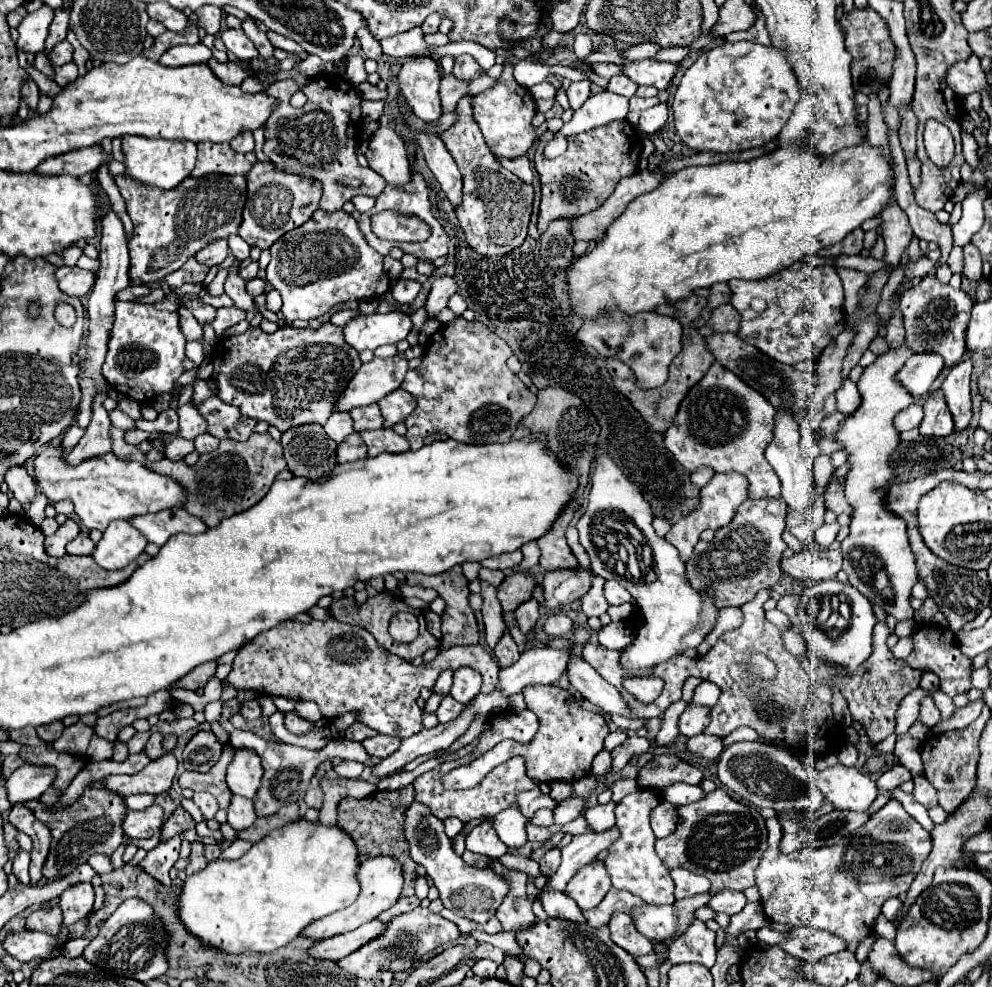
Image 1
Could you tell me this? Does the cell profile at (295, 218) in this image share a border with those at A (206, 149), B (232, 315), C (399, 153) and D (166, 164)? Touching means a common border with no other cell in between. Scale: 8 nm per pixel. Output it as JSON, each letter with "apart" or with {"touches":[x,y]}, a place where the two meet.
{"A":{"touches":[250,168]},"B":"apart","C":"apart","D":"apart"}

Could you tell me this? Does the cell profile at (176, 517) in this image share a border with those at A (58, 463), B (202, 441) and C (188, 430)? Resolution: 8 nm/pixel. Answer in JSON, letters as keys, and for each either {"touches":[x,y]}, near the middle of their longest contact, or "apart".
{"A":{"touches":[156,512]},"B":"apart","C":"apart"}

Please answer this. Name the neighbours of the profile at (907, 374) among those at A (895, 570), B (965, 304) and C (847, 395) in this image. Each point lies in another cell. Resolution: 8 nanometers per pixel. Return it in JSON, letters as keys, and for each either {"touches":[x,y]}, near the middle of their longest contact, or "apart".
{"A":{"touches":[900,383]},"B":{"touches":[933,353]},"C":"apart"}

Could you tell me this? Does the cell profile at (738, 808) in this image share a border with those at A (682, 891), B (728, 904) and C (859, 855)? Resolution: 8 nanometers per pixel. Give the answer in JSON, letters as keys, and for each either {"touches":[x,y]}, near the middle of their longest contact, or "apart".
{"A":{"touches":[694,872]},"B":{"touches":[730,888]},"C":{"touches":[764,852]}}

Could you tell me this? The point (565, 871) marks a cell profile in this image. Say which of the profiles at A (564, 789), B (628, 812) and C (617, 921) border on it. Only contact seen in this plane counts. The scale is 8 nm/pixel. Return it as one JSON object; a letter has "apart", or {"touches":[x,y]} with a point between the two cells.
{"A":"apart","B":{"touches":[614,837]},"C":"apart"}

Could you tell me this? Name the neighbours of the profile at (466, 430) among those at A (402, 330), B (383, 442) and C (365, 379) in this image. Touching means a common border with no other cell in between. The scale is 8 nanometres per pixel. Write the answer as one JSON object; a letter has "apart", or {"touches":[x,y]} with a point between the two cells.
{"A":"apart","B":{"touches":[407,441]},"C":{"touches":[403,378]}}

